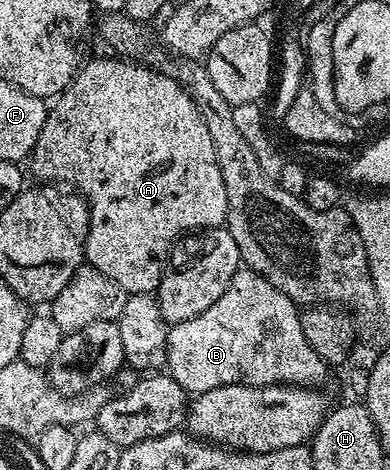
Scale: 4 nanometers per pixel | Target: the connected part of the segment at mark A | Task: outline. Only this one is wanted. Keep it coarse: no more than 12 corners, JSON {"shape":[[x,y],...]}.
{"shape":[[90,58],[35,178],[89,206],[84,262],[156,292],[227,189],[188,93]]}

